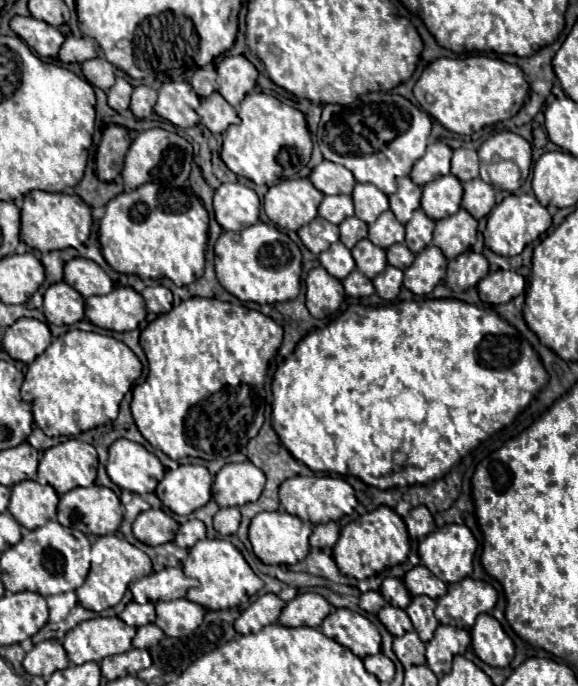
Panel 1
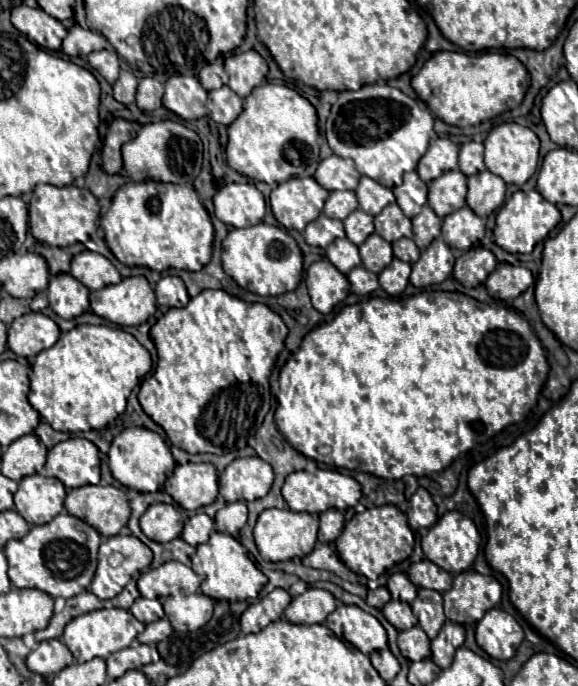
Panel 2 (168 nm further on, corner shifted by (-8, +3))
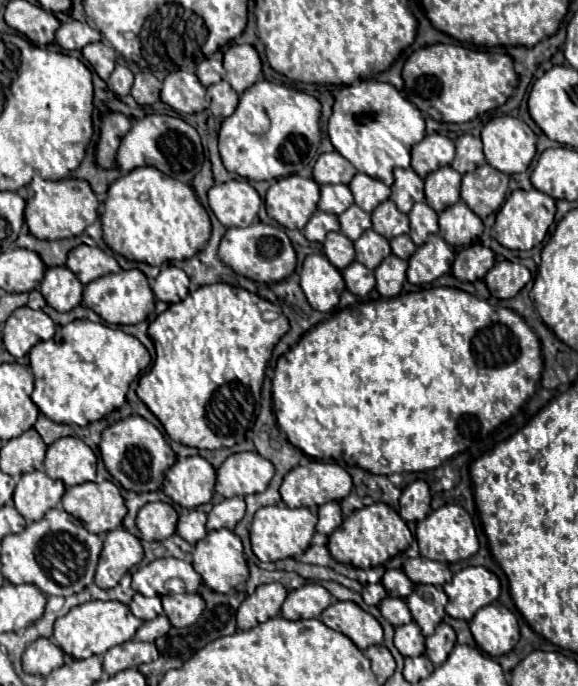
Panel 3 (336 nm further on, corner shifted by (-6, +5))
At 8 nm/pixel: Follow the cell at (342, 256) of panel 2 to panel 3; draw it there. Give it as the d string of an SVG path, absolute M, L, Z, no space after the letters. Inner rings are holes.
M334 232L334 234L328 234L326 242L324 242L324 254L326 258L338 268L338 270L344 270L348 264L354 262L356 258L356 252L354 252L354 244L352 240L348 240L344 234L340 232Z

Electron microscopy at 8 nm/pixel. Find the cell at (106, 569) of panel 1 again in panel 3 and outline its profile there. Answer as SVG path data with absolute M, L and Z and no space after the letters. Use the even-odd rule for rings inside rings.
M124 528L110 530L104 538L104 548L96 568L96 586L102 590L114 588L120 578L136 566L144 556L140 540Z

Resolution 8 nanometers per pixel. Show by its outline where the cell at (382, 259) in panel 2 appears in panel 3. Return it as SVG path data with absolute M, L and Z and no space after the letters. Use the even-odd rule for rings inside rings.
M366 230L354 242L354 248L356 248L356 260L362 262L370 270L374 270L386 256L392 254L390 242L386 238L382 238L380 234L376 234L374 230Z

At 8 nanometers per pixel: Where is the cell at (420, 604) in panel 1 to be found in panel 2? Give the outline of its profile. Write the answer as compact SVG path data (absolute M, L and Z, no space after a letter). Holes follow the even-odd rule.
M420 588L418 598L410 606L416 612L420 628L430 638L434 638L440 632L442 624L446 622L446 616L444 616L444 610L442 610L442 594L426 590L426 588Z

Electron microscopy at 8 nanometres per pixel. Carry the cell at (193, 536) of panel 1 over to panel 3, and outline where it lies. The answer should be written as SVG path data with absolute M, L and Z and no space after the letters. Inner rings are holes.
M190 510L186 516L180 516L176 534L182 536L188 544L196 544L206 538L206 514L202 510Z

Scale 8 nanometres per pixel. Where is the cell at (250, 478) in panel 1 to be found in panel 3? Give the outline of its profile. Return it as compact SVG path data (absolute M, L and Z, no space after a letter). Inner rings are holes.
M238 452L224 460L216 474L216 492L224 498L248 496L266 490L274 466L258 452Z

